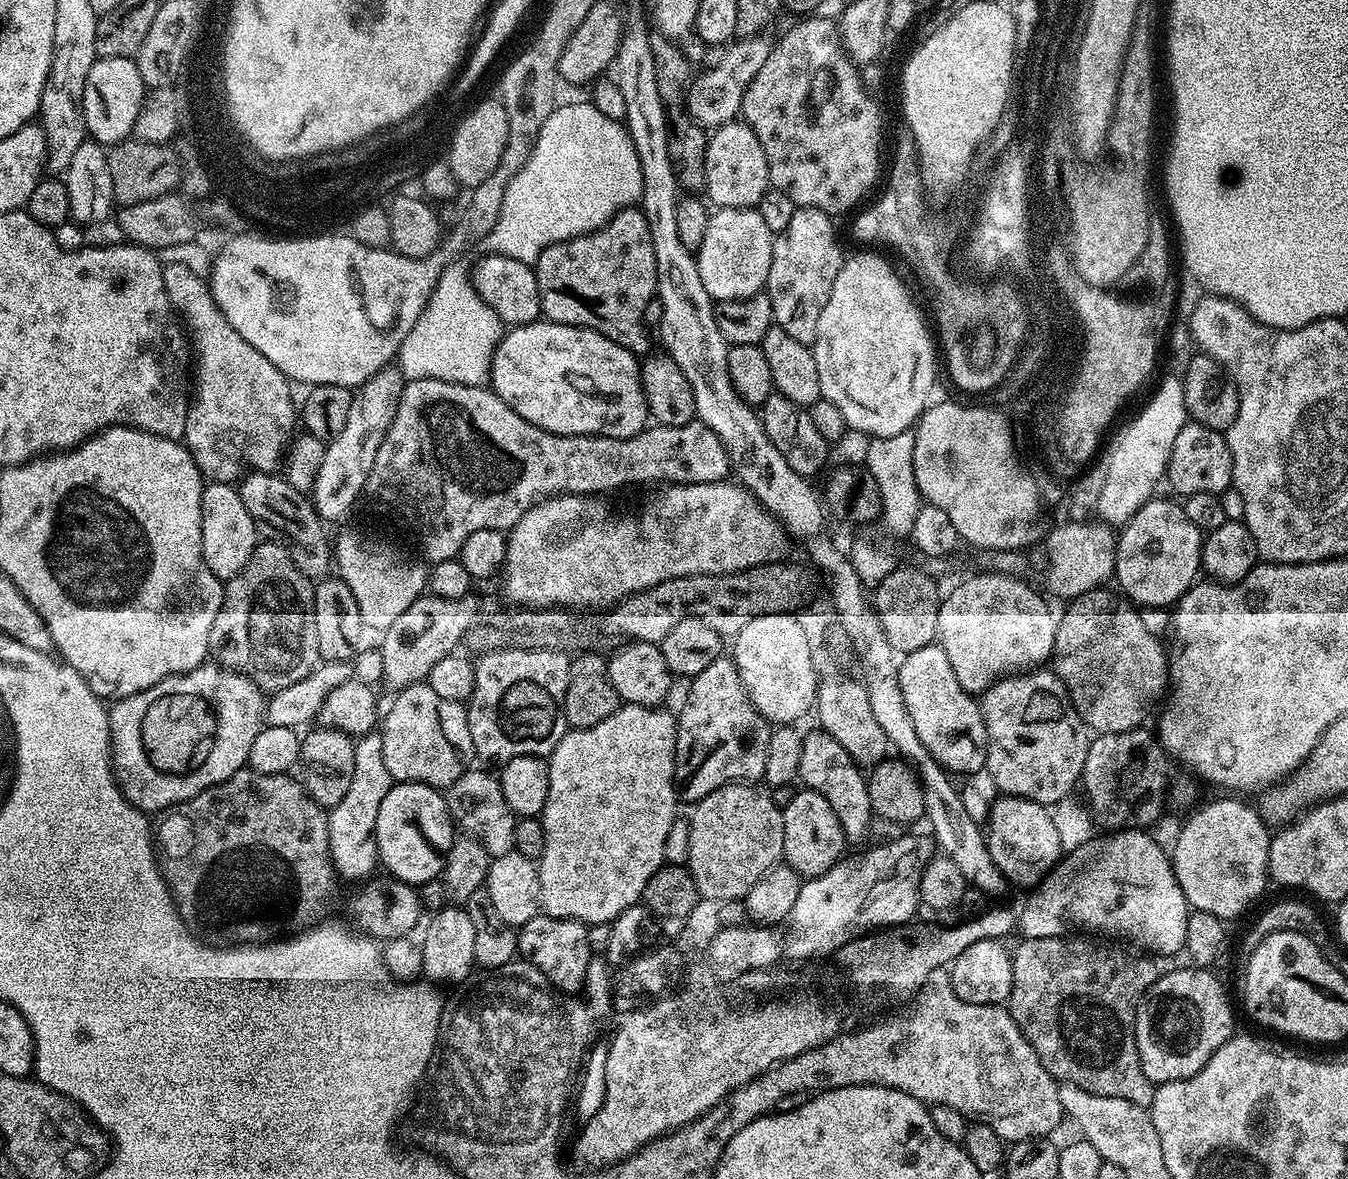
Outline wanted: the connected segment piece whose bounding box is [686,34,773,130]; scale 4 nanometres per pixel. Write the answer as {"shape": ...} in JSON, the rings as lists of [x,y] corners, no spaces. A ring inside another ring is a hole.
{"shape":[[[761,34],[751,38],[740,38],[726,47],[722,62],[713,68],[704,68],[688,86],[686,103],[690,113],[705,130],[721,128],[723,124],[731,124],[740,116],[742,98],[746,94],[746,86],[754,82],[754,74],[762,70],[766,58],[770,58],[773,41]]]}

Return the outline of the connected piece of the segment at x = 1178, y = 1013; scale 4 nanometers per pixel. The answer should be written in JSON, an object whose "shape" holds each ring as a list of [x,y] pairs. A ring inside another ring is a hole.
{"shape":[[[1187,966],[1157,975],[1156,982],[1136,1009],[1136,1045],[1146,1078],[1159,1086],[1185,1080],[1210,1062],[1210,1058],[1234,1035],[1232,1004],[1215,976],[1207,968]]]}

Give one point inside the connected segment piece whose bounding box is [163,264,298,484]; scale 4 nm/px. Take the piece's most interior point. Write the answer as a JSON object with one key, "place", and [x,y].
{"place":[241,411]}

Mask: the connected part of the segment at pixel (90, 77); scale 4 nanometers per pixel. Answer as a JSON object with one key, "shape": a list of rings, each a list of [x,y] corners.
{"shape":[[[131,56],[122,58],[97,58],[94,66],[90,66],[90,74],[86,74],[86,86],[82,94],[82,110],[87,135],[97,144],[111,146],[120,144],[133,135],[134,122],[138,120],[138,110],[142,108],[146,85],[142,82],[142,74],[138,74],[138,66]]]}

